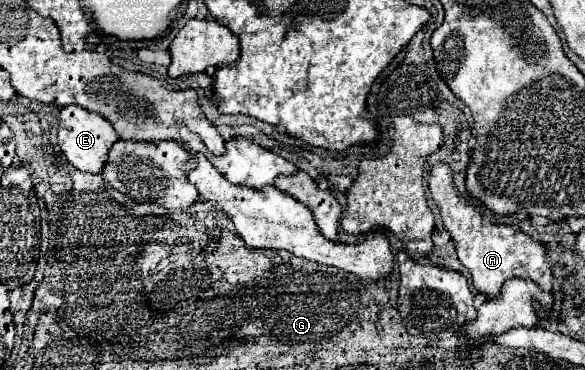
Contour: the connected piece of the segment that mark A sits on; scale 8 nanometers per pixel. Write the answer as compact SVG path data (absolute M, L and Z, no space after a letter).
M435 165L429 175L429 191L435 201L435 205L441 211L441 219L445 229L451 235L451 241L455 245L459 261L471 271L473 287L487 295L489 299L497 299L501 293L501 285L505 279L521 277L531 279L537 283L543 291L553 293L553 273L545 259L545 247L531 237L527 237L523 231L517 231L509 225L493 223L489 217L479 215L475 207L471 207L465 199L461 199L453 187L451 171L447 165Z

